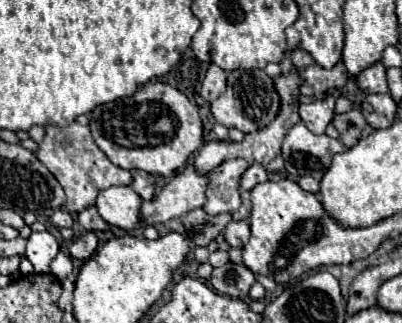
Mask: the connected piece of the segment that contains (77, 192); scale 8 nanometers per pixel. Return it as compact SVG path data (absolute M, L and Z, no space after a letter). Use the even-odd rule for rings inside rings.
M70 123L64 129L56 125L46 127L44 139L38 143L36 157L48 167L48 171L58 179L58 183L64 187L66 193L66 203L64 209L70 213L80 213L82 209L94 205L94 197L98 191L112 187L112 185L130 185L132 175L126 169L116 167L110 163L110 159L100 151L100 147L94 143L90 129L80 125L80 123Z

